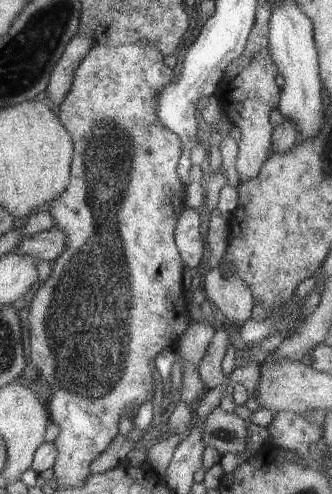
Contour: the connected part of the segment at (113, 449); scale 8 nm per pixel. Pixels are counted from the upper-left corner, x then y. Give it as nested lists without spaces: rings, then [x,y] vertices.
[[[133,426],[127,436],[117,432],[107,448],[96,456],[90,464],[90,472],[101,474],[112,469],[118,462],[126,460],[126,454],[132,449],[132,445],[145,433]]]

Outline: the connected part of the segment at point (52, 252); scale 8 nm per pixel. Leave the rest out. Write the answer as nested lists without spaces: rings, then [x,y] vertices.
[[[55,226],[38,232],[33,236],[23,237],[13,251],[35,257],[39,261],[54,261],[66,248],[66,234]]]

